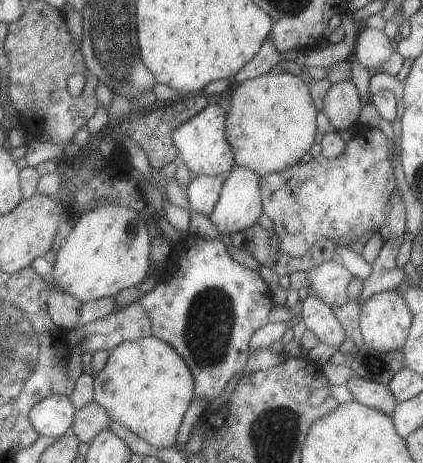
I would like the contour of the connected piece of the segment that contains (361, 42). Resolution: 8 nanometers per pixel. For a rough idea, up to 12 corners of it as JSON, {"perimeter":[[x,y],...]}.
{"perimeter":[[383,30],[357,35],[354,54],[366,67],[381,70],[392,54]]}

